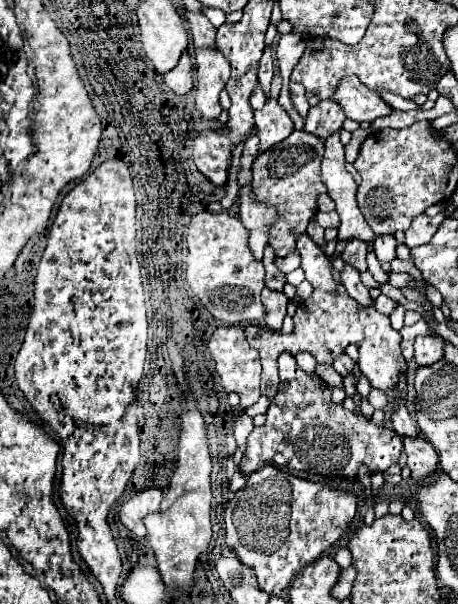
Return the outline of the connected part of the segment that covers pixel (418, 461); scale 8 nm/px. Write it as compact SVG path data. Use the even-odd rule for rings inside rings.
M405 438L405 452L407 452L407 466L411 468L411 478L415 482L427 482L429 476L439 468L439 458L433 446L429 446L423 438Z

